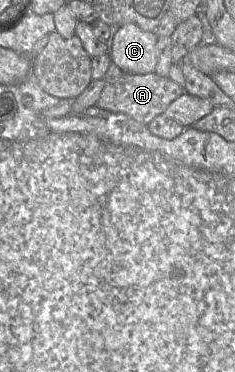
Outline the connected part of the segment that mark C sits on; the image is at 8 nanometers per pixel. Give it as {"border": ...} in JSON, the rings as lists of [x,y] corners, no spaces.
{"border":[[[133,23],[122,25],[113,38],[111,61],[126,73],[152,73],[157,64],[157,41],[153,31],[143,31]]]}

